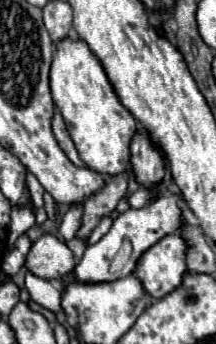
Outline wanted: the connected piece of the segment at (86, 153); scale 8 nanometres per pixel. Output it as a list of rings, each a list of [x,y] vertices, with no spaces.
[[[67,37],[57,45],[51,65],[51,93],[79,157],[91,171],[113,175],[129,169],[129,143],[137,131],[137,121],[121,105],[101,61],[93,55],[85,41],[73,41]]]

